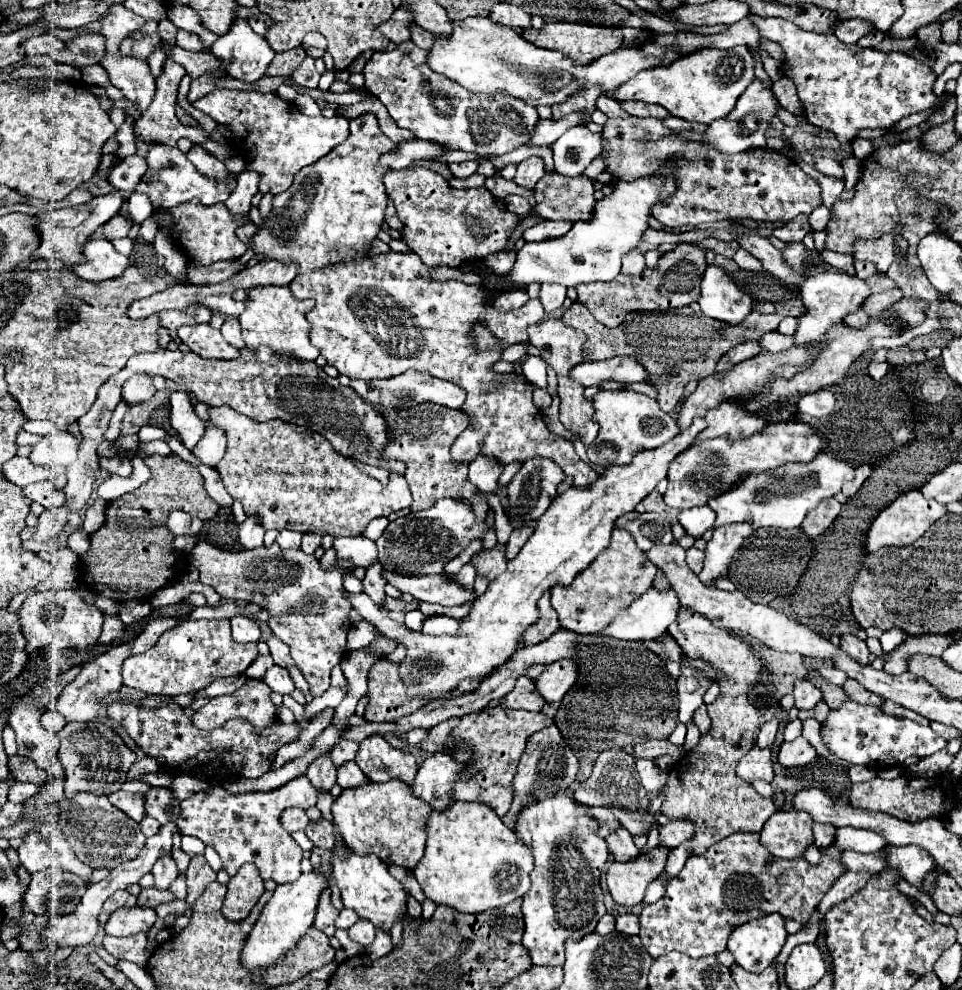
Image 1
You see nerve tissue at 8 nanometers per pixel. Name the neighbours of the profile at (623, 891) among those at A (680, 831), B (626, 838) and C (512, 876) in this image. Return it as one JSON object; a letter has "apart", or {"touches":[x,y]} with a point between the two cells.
{"A":{"touches":[665,846]},"B":{"touches":[627,861]},"C":"apart"}

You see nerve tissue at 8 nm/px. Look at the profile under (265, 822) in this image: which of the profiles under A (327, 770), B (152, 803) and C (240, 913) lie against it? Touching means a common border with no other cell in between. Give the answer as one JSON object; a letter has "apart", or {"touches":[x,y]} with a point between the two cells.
{"A":{"touches":[311,782]},"B":{"touches":[180,812]},"C":{"touches":[255,867]}}

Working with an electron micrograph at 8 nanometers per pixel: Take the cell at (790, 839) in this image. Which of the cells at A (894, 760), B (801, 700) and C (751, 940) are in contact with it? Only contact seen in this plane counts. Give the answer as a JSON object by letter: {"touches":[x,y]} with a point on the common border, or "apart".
{"A":"apart","B":"apart","C":"apart"}

